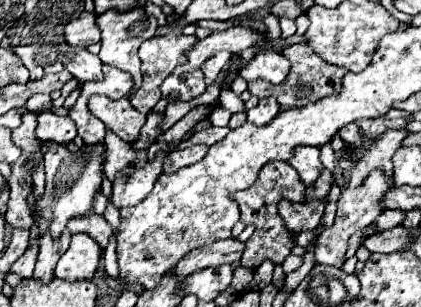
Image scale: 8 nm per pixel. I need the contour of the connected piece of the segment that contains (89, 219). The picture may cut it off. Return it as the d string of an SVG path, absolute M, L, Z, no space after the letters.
M90 213L82 219L70 219L68 223L68 231L74 235L74 233L86 233L90 235L102 249L108 245L108 239L110 239L110 225L106 223L104 217L96 215L96 213Z

